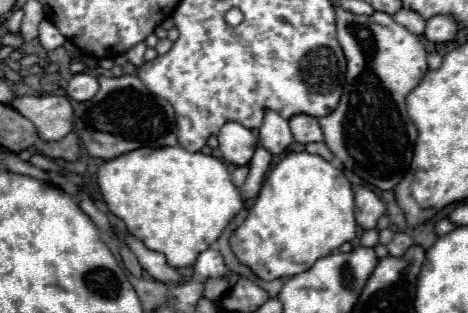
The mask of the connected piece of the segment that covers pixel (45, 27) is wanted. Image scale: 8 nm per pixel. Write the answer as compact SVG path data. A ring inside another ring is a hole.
M42 21L40 23L40 35L38 35L38 39L40 39L40 43L42 43L42 47L44 49L56 49L56 47L60 47L64 41L66 41L66 37L54 27L54 23L50 23L50 21Z

